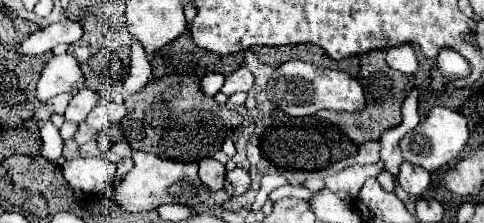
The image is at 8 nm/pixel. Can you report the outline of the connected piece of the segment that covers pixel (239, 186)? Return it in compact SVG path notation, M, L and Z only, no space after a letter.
M235 168L235 170L229 170L225 174L225 186L223 186L223 190L229 196L239 196L239 194L243 194L249 188L249 182L251 182L249 172L245 172L241 168Z

